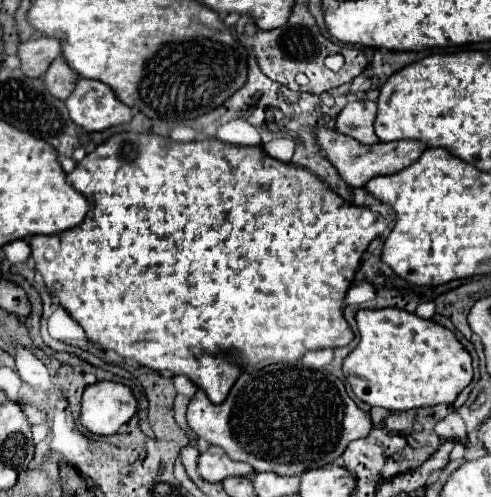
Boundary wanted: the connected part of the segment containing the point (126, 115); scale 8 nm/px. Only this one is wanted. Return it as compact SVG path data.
M79 80L65 100L71 120L85 132L101 132L131 122L131 108L119 102L113 90L99 80Z

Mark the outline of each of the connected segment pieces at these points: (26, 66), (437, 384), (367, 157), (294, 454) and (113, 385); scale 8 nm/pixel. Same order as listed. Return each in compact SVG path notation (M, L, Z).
M35 38L19 44L21 70L29 78L39 78L45 74L49 64L61 54L61 44L55 38Z
M399 308L359 310L355 320L361 340L343 360L343 376L365 404L393 412L451 404L471 382L473 366L469 352L441 324Z
M313 128L315 140L319 150L331 160L331 164L335 166L337 174L353 188L361 188L365 186L373 176L381 176L381 174L393 174L393 172L401 172L403 168L411 166L427 148L423 142L419 140L397 140L397 142L377 142L377 144L361 144L351 136L345 136L337 130L331 128Z
M271 364L261 370L243 372L227 400L221 404L207 402L205 392L197 390L187 406L187 422L197 438L223 448L231 460L245 462L253 466L255 472L275 472L279 476L295 476L331 464L345 452L349 442L367 436L371 430L369 414L357 408L357 404L347 396L345 384L337 376L325 370L311 370L301 364Z
M95 382L85 388L79 420L97 436L111 436L129 422L137 410L133 392L119 382Z

